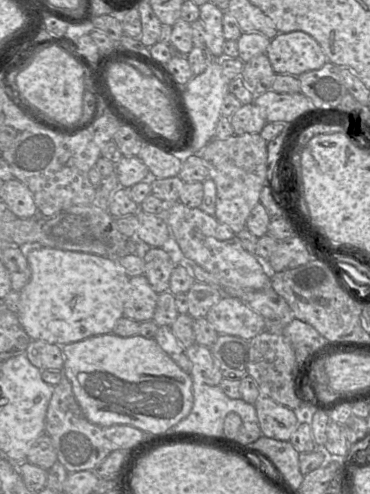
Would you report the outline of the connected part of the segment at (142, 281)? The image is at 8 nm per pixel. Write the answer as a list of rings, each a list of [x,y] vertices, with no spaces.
[[[144,275],[131,277],[129,281],[129,296],[124,307],[124,317],[138,323],[153,318],[158,295]]]

